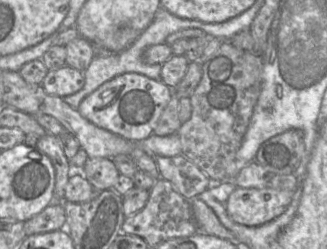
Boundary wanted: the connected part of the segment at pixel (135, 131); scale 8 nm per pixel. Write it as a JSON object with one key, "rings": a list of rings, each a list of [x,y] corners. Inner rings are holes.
{"rings":[[[124,73],[104,82],[86,96],[77,110],[100,128],[130,141],[141,141],[153,134],[171,96],[172,89],[161,80],[153,80],[139,73]]]}

